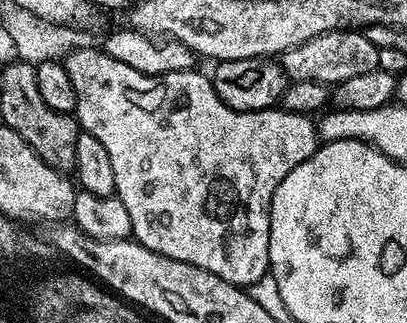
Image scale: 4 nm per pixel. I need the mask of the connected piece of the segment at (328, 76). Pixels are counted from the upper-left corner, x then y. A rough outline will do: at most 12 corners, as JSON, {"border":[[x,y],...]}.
{"border":[[360,29],[327,31],[278,62],[292,81],[335,85],[378,68]]}

